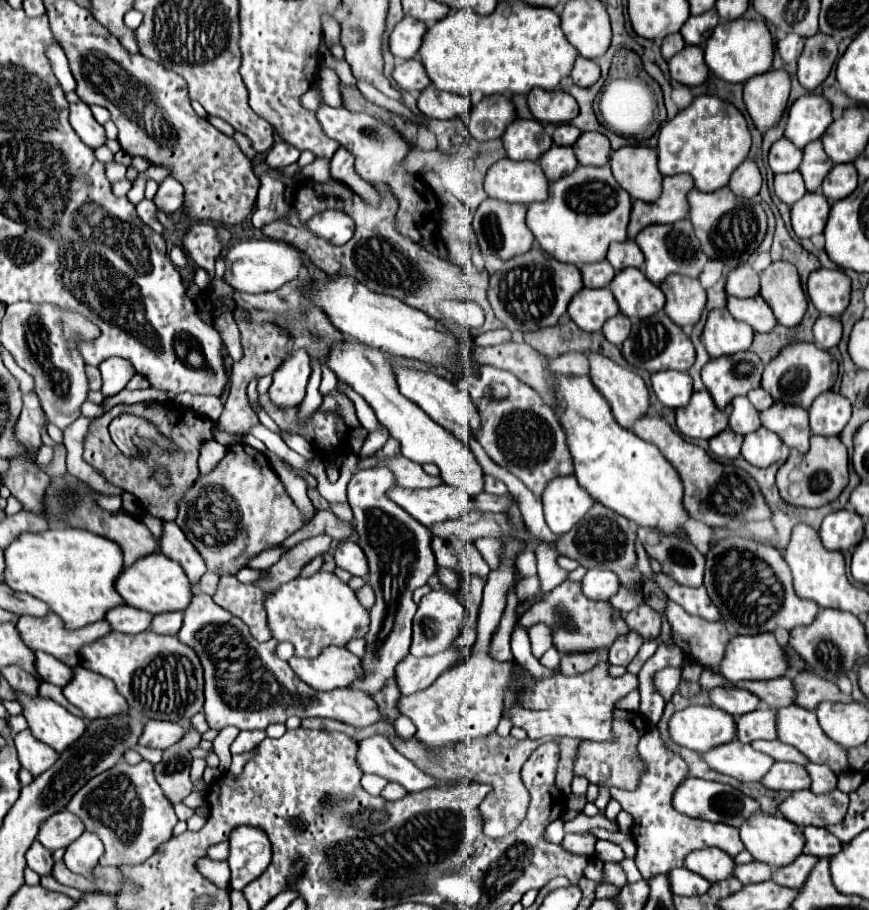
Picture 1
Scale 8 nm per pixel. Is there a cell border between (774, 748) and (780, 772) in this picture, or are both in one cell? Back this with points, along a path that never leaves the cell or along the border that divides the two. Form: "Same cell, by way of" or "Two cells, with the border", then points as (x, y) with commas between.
Two cells, with the border (775, 761), (799, 764), (804, 767)

